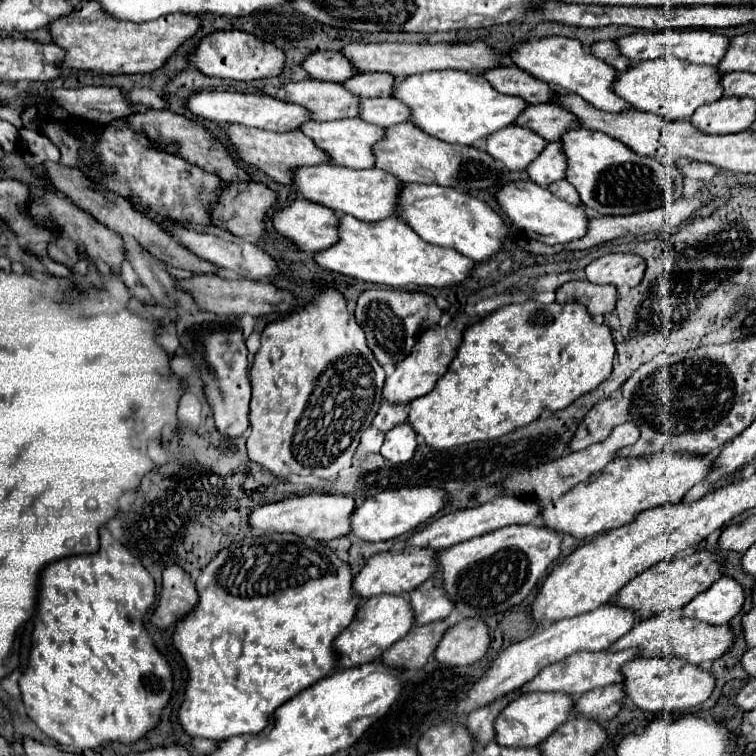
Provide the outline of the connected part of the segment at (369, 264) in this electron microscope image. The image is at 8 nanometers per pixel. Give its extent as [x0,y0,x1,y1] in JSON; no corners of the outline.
[316,215,474,289]

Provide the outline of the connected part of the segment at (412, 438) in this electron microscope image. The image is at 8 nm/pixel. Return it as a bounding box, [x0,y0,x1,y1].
[382,423,416,463]

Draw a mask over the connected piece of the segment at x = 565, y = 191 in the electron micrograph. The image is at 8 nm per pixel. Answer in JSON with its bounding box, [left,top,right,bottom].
[548,179,582,205]

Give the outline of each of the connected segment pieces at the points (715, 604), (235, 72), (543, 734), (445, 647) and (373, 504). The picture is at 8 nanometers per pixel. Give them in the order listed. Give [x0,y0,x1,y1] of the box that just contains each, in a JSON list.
[[684,577,744,625],[190,31,286,81],[496,693,574,747],[436,619,490,665],[352,485,448,543]]

